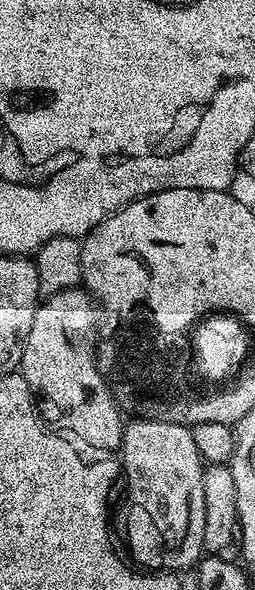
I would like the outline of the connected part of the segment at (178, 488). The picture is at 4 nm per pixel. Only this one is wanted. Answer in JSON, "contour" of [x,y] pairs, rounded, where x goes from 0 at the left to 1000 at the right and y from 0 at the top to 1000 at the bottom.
{"contour":[[[541,707],[529,715],[506,715],[486,724],[486,736],[475,746],[475,788],[482,792],[486,815],[506,815],[506,837],[522,842],[525,859],[541,866],[584,864],[592,875],[592,890],[600,898],[569,898],[545,888],[522,888],[498,907],[498,917],[522,924],[522,936],[537,939],[537,949],[553,954],[584,953],[584,959],[604,969],[714,969],[737,963],[769,961],[780,947],[796,939],[796,800],[804,790],[780,759],[765,759],[765,746],[757,744],[753,727],[737,720],[710,720],[702,717],[627,715],[616,710]]]}

